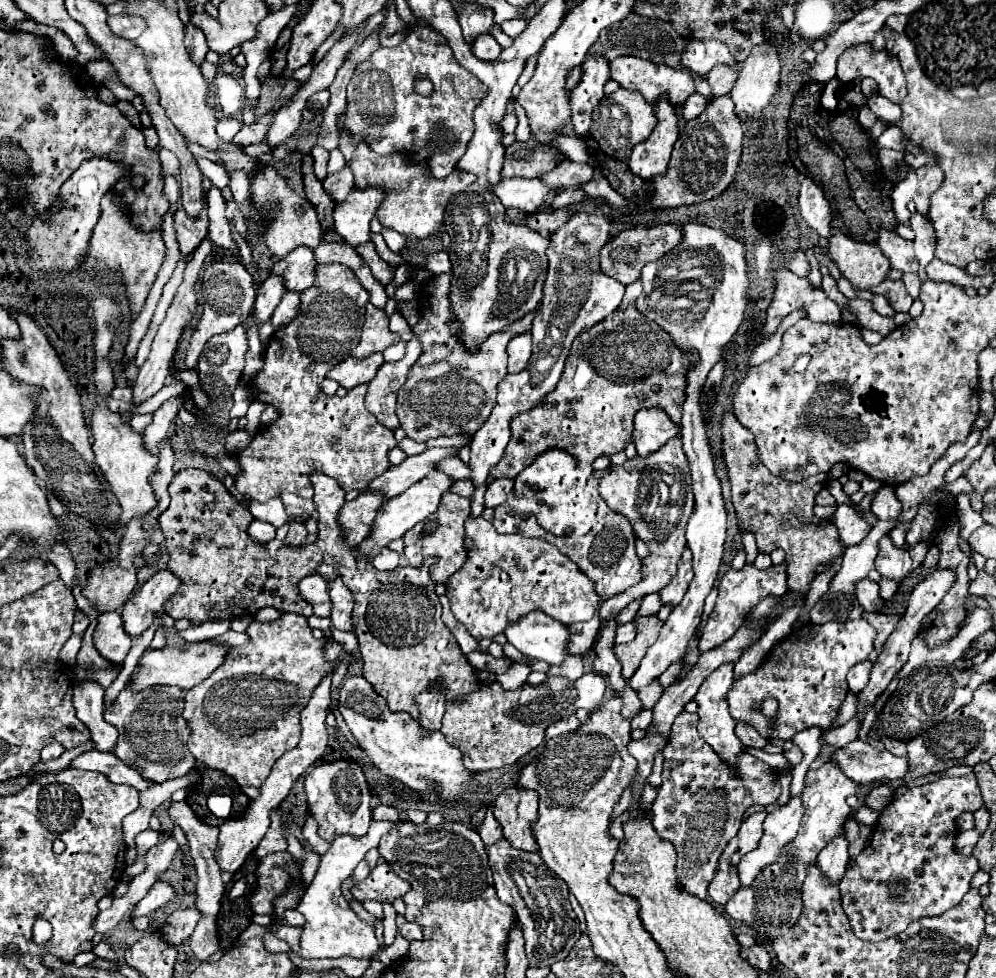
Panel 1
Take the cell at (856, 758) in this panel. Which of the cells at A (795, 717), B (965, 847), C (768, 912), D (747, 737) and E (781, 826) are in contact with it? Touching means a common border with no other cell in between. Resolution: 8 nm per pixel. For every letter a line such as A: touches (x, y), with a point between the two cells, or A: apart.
A: apart
B: apart
C: touches (844, 772)
D: apart
E: apart

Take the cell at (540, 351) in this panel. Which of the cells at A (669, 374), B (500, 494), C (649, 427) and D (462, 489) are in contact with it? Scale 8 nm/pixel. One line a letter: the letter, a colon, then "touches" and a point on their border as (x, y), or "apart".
A: touches (549, 392)
B: touches (483, 496)
C: apart
D: touches (473, 488)

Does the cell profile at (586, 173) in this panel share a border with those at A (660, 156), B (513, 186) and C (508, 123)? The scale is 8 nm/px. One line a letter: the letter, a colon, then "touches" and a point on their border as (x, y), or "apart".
A: apart
B: touches (550, 184)
C: apart

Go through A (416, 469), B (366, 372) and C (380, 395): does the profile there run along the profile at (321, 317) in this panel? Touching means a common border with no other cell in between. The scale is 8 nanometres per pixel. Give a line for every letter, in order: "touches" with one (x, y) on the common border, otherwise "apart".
A: touches (377, 476)
B: touches (336, 363)
C: touches (372, 413)

